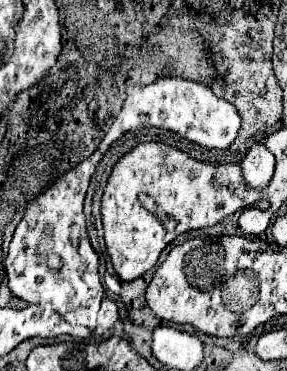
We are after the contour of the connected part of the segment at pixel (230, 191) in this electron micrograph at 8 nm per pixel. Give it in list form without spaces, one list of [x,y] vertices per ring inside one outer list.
[[[147,142],[147,144],[135,146],[113,166],[113,172],[107,180],[107,186],[101,198],[101,216],[103,216],[103,230],[105,230],[103,238],[117,276],[123,282],[131,282],[143,276],[147,270],[151,270],[157,264],[163,248],[169,242],[173,242],[179,234],[217,224],[225,216],[239,212],[237,206],[243,200],[251,202],[251,192],[245,190],[243,172],[237,162],[225,164],[225,166],[205,164],[161,142]]]

